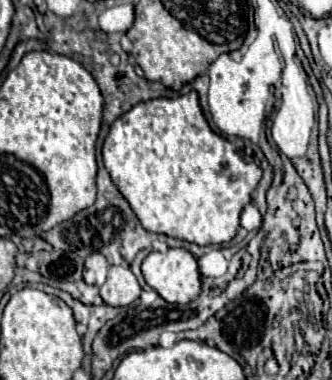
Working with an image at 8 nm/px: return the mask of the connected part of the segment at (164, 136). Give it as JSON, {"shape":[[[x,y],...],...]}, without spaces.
{"shape":[[[195,90],[177,98],[155,98],[133,106],[111,124],[101,154],[113,184],[121,190],[147,232],[195,242],[199,246],[225,244],[237,234],[239,214],[243,206],[251,202],[251,192],[261,180],[259,166],[243,158],[227,138],[209,128]]]}

